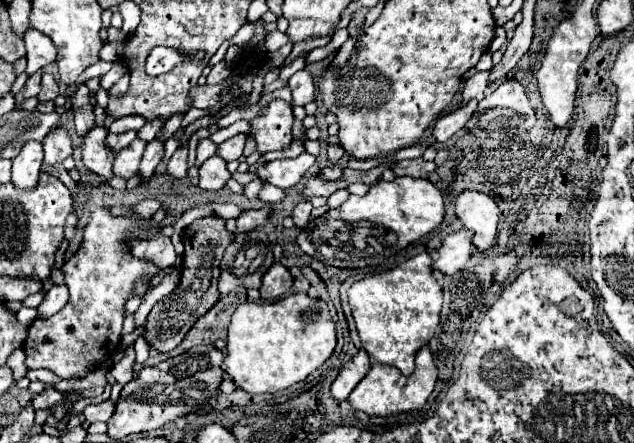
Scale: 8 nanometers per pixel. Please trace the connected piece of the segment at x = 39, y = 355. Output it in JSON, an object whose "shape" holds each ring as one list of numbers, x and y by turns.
{"shape":[[96,208,92,212,92,218,84,228,84,240,78,252,62,266,64,282,70,292,68,304,50,318,36,318,28,328,28,338,22,346,26,352,28,368,46,368,52,370,58,378,84,378,90,374,92,366,104,364,108,356,118,348,122,338,126,302,132,298,132,290,136,290,138,282,148,282,158,274,152,262,144,262,144,258,132,258,132,254,128,254,130,242,144,236,142,222,144,220,140,216,114,216,108,208]]}

